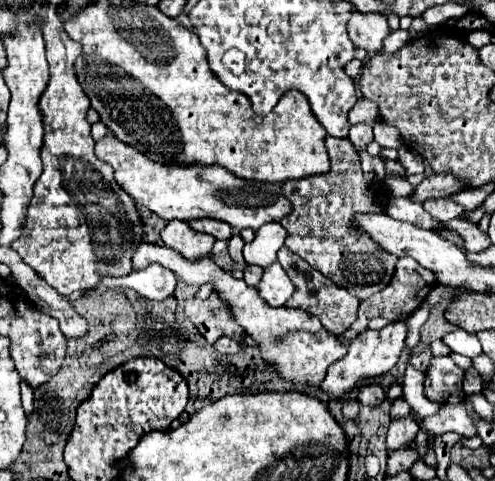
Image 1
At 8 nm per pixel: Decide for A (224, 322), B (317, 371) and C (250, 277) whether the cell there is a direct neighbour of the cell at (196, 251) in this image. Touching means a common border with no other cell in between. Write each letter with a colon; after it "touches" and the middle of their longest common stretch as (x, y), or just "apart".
A: apart
B: touches (184, 255)
C: apart

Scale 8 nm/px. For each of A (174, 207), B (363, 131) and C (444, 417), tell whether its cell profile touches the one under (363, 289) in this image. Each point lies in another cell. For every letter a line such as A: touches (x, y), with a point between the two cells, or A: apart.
A: touches (289, 201)
B: touches (353, 145)
C: apart

